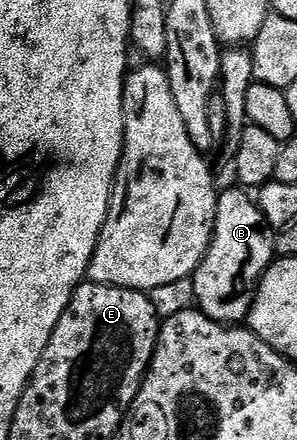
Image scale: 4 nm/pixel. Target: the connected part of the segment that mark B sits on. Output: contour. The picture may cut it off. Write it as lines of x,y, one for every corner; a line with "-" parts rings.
242,189
223,190
219,194
214,236
208,253
192,276
197,310
223,325
242,325
249,320
254,293
276,258
275,232
257,202
245,194
249,195

